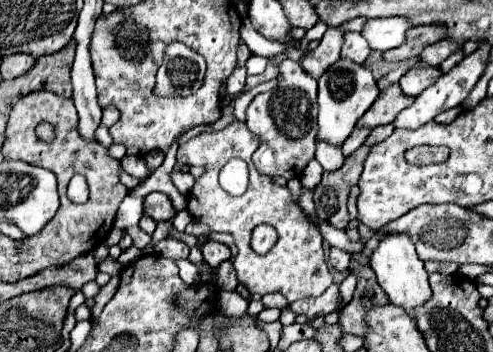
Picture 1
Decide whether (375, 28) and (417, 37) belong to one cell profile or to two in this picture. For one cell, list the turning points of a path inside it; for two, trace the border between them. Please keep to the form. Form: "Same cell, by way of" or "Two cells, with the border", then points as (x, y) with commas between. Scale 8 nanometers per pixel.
Two cells, with the border (384, 52), (389, 51), (390, 49), (395, 49), (396, 47), (400, 47), (400, 45), (403, 45), (406, 42), (408, 31), (412, 29), (413, 26)

